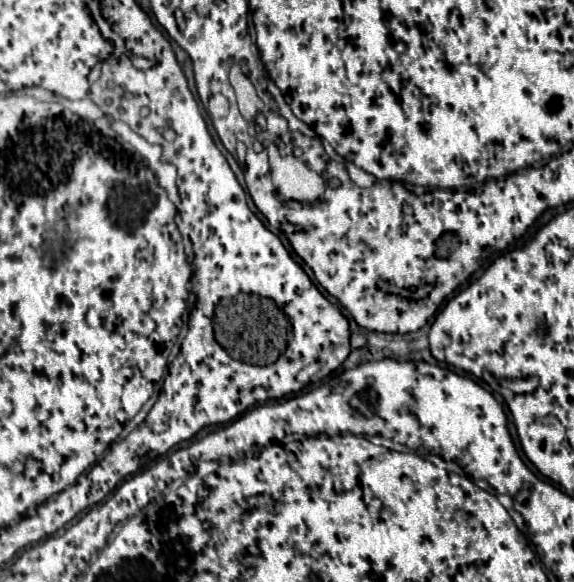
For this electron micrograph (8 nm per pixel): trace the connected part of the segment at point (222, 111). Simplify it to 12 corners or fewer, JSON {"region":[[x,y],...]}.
{"region":[[221,93],[213,95],[207,112],[211,117],[224,117],[229,101]]}

